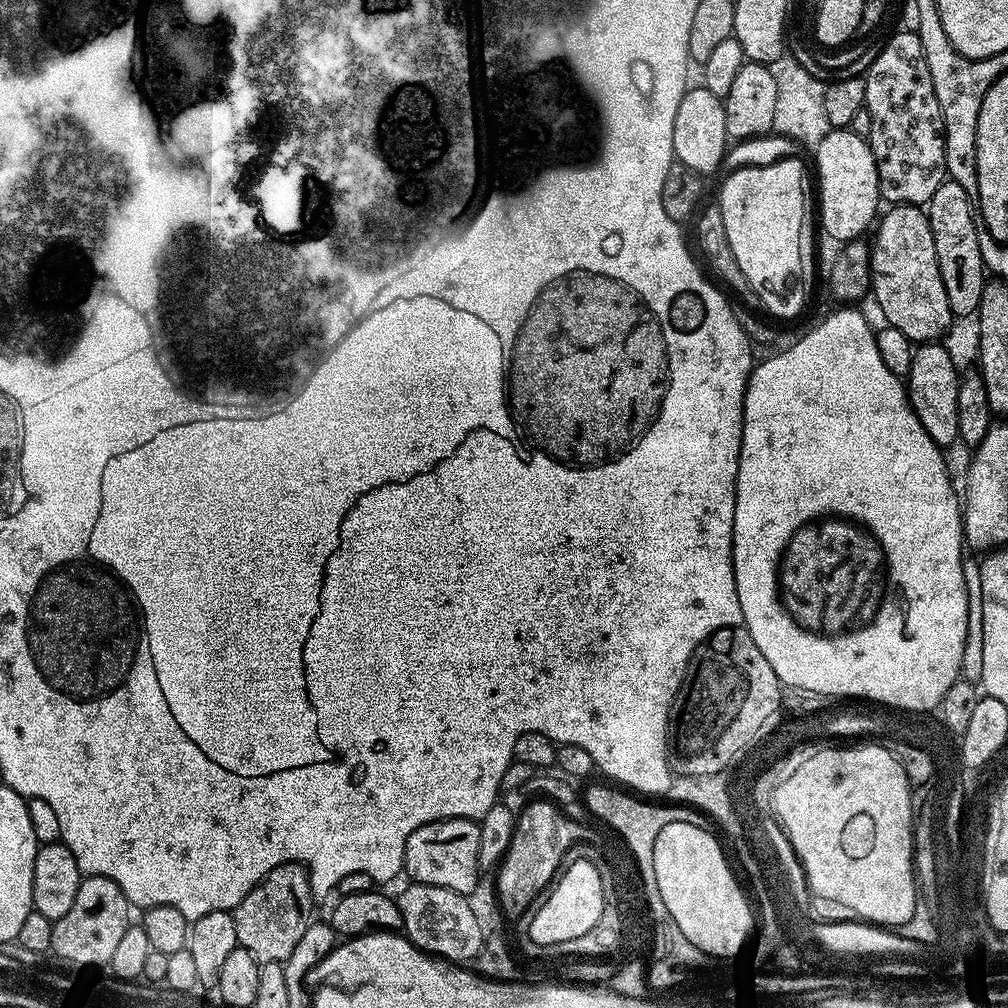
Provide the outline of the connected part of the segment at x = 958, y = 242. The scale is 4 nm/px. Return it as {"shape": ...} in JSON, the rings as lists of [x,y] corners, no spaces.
{"shape":[[[945,179],[944,184],[934,190],[934,198],[928,201],[926,211],[934,234],[934,250],[938,270],[942,274],[942,286],[946,286],[946,302],[950,302],[953,317],[974,314],[982,302],[982,290],[986,283],[985,260],[980,248],[982,232],[974,205],[970,198],[966,198],[966,190],[962,190],[958,182]]]}

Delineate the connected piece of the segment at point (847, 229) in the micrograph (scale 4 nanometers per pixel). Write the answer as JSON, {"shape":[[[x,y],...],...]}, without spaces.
{"shape":[[[831,130],[814,148],[816,172],[820,175],[820,224],[824,227],[823,235],[837,242],[852,242],[863,237],[860,235],[868,227],[871,229],[877,219],[876,207],[882,204],[872,147],[861,133],[859,136],[852,131],[856,130]]]}

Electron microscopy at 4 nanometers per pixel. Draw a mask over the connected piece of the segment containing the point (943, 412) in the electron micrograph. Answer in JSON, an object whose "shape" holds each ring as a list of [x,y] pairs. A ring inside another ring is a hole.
{"shape":[[[921,343],[912,353],[909,372],[906,375],[908,401],[912,403],[914,414],[922,422],[926,434],[941,450],[951,446],[960,438],[958,428],[958,392],[961,373],[950,360],[943,343]]]}

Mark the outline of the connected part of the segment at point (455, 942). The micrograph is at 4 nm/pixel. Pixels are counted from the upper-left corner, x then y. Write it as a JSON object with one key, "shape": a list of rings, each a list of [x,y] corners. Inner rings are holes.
{"shape":[[[408,882],[395,902],[402,914],[403,935],[414,947],[449,962],[475,961],[478,950],[484,945],[486,929],[480,925],[469,897],[442,886]]]}

